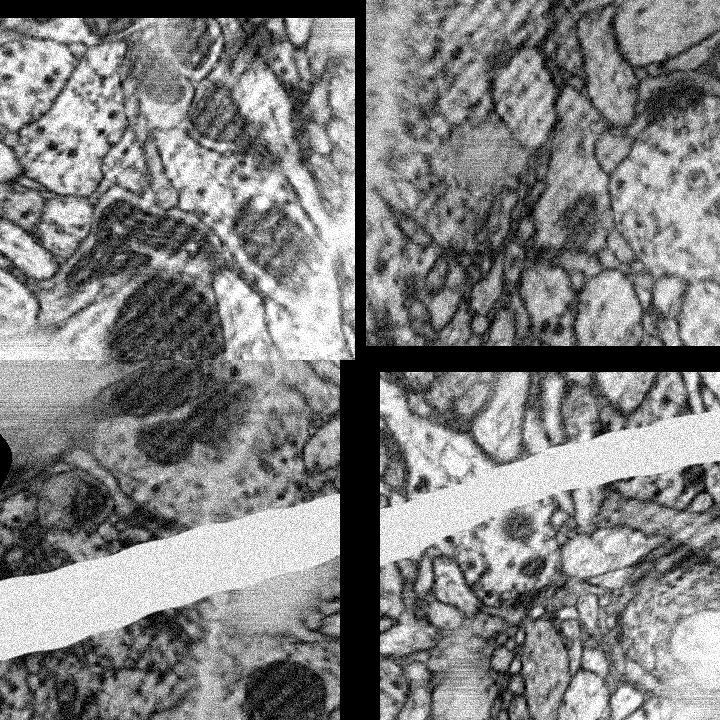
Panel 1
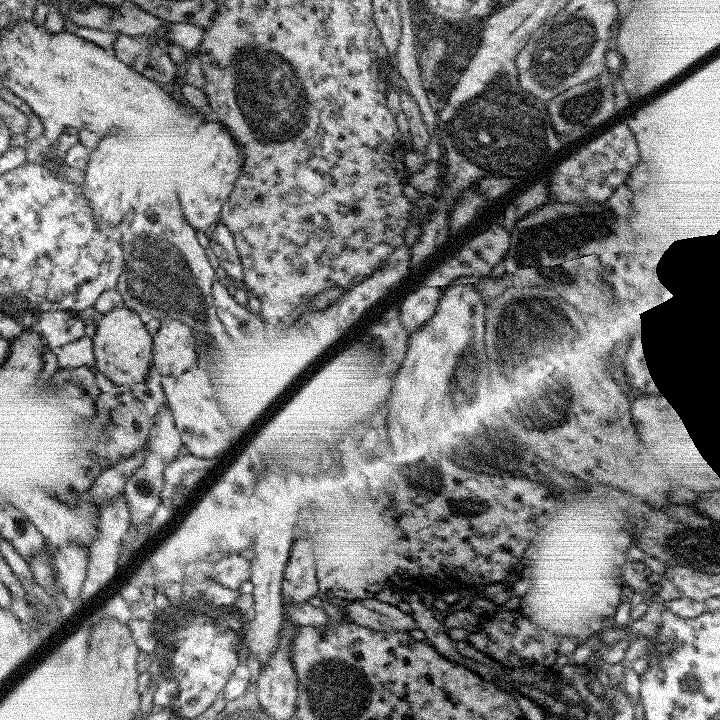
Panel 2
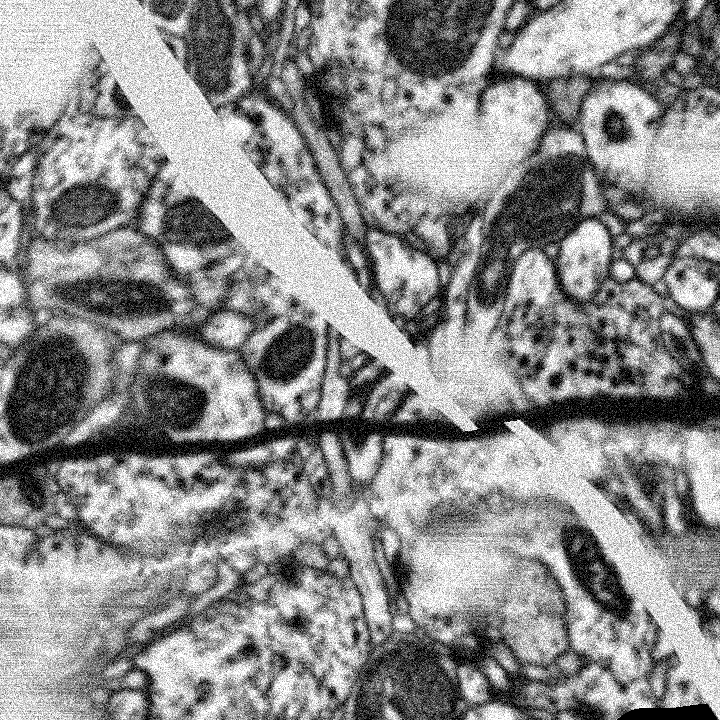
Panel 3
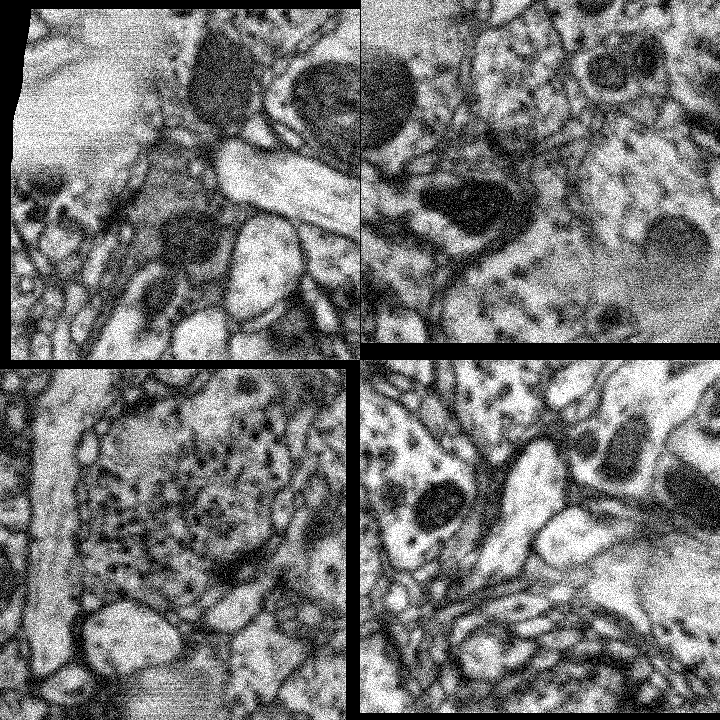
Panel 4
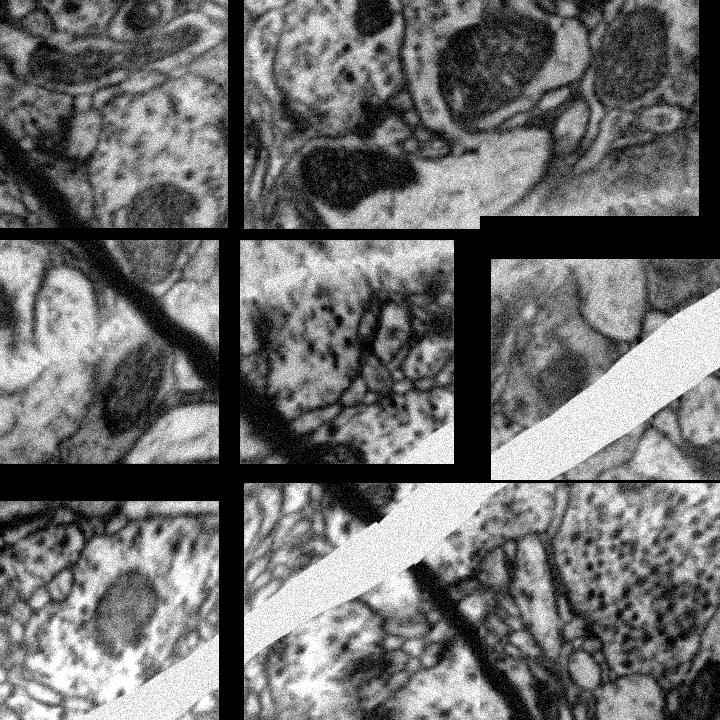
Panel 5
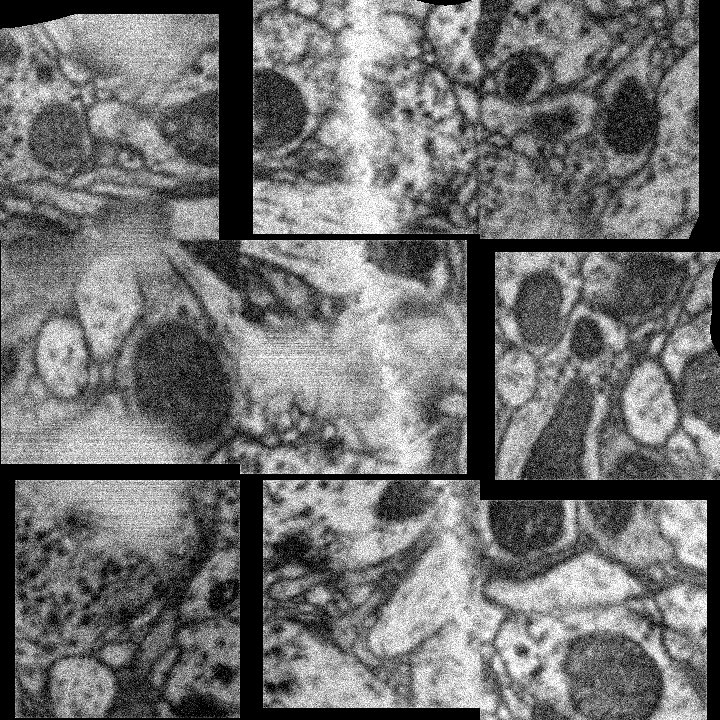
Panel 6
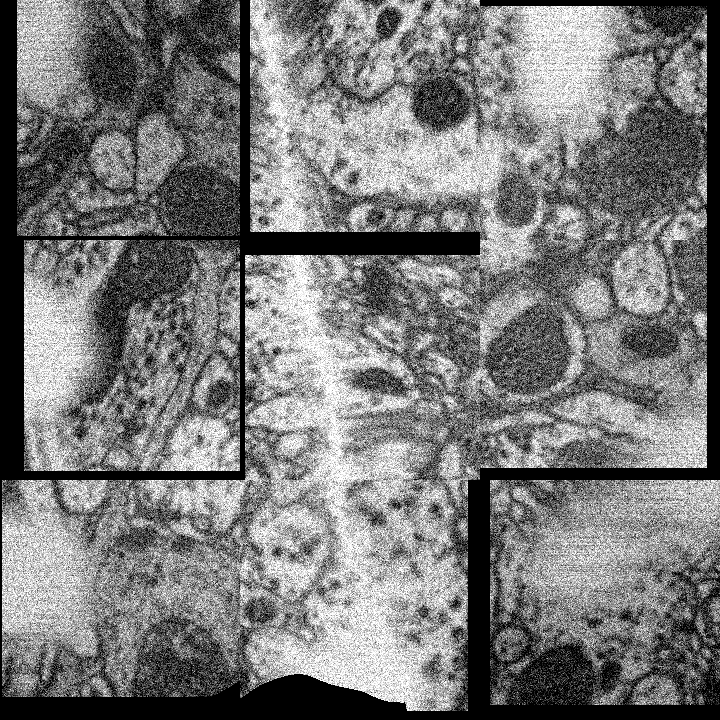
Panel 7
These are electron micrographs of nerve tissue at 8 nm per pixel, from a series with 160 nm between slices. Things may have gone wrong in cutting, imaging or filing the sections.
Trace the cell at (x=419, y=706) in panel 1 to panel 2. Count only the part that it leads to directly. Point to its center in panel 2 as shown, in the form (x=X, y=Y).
(x=276, y=525)

